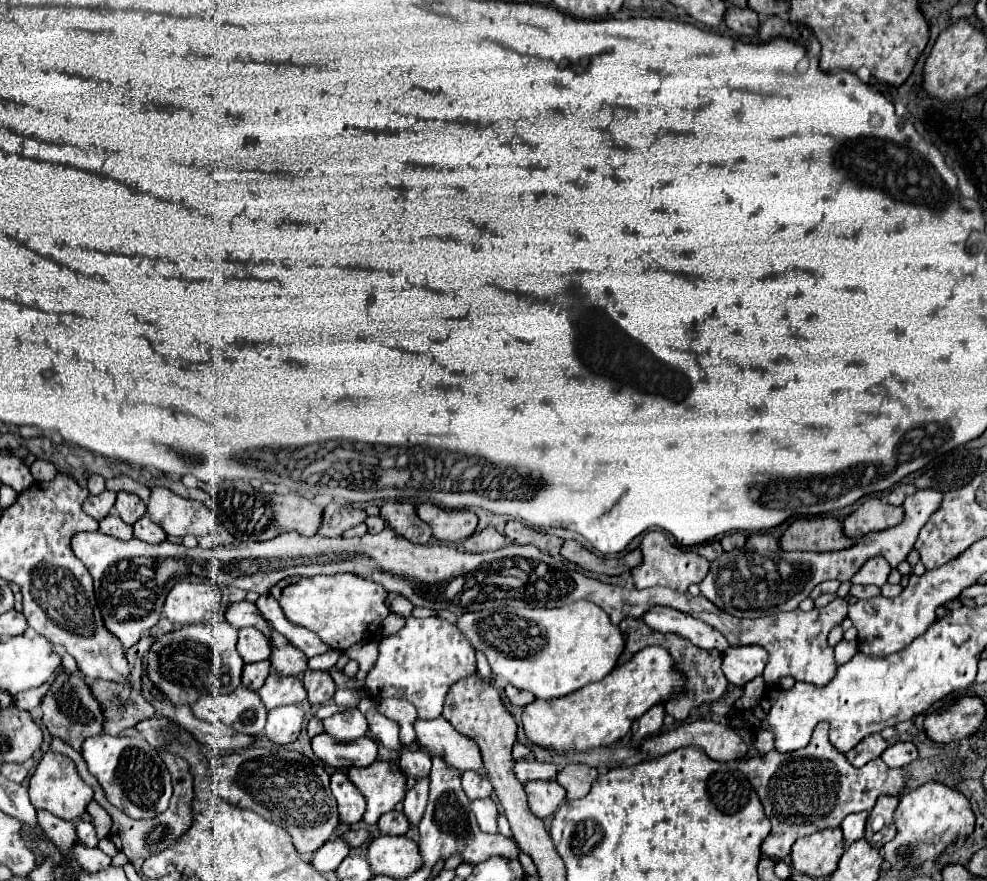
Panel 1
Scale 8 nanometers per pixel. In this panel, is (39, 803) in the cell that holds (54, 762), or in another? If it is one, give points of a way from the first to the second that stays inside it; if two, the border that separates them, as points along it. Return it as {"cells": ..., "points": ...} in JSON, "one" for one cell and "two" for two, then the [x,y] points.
{"cells":"one","points":[[41,783]]}

